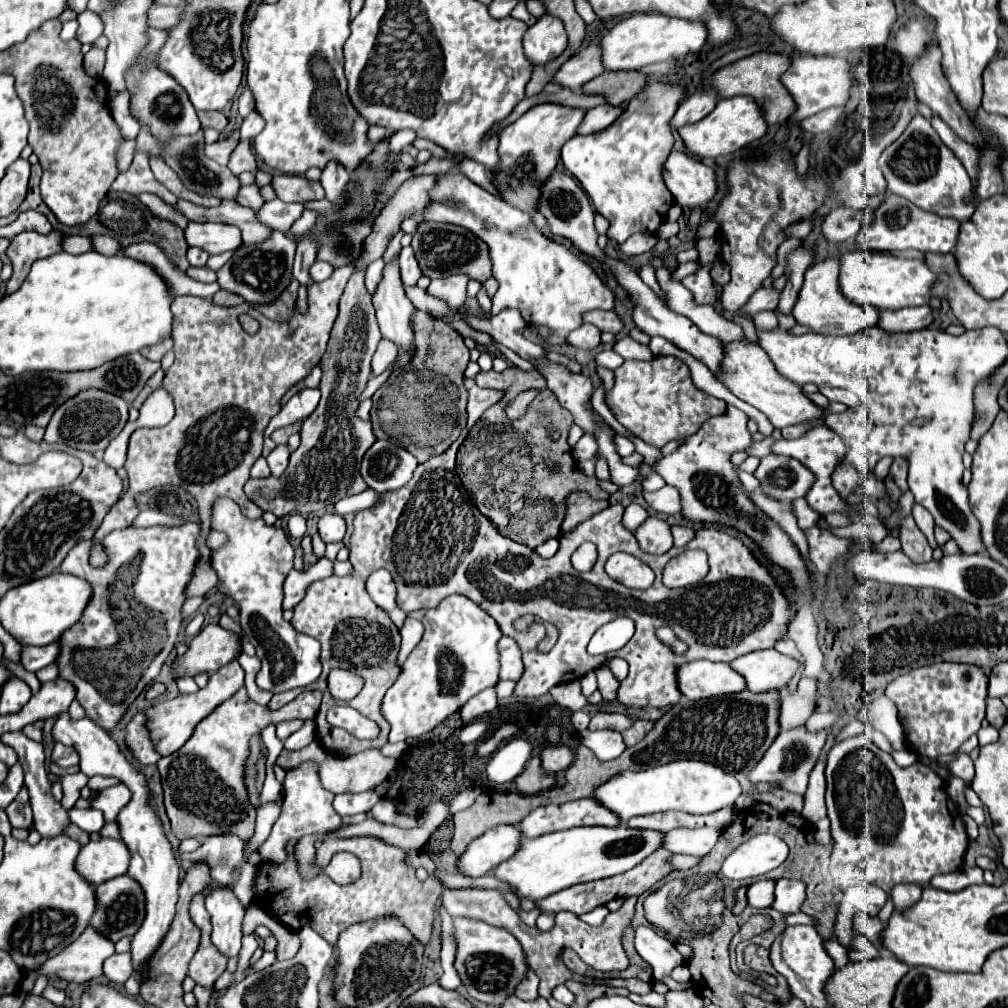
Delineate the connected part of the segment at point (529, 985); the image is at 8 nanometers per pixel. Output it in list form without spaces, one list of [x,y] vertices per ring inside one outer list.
[[[532,970],[528,972],[528,978],[518,986],[516,996],[522,998],[522,1000],[534,1000],[534,998],[538,998],[538,976]]]

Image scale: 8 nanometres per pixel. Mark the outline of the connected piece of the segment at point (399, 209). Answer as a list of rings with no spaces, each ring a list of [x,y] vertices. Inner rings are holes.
[[[418,176],[406,180],[396,190],[396,194],[382,208],[380,216],[374,220],[372,234],[364,240],[364,254],[358,260],[358,266],[368,266],[374,258],[382,258],[388,240],[400,230],[400,222],[424,210],[426,202],[430,202],[428,190],[434,186],[434,182],[436,176]]]

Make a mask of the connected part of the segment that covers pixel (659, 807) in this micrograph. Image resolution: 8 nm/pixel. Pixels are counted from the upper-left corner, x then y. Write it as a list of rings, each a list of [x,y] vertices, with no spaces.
[[[676,760],[670,764],[650,766],[642,772],[622,772],[594,788],[592,798],[608,806],[610,812],[618,814],[620,826],[634,816],[666,812],[666,810],[682,810],[688,814],[710,814],[724,806],[732,806],[740,796],[740,784],[734,776],[726,774],[718,766],[702,760]]]

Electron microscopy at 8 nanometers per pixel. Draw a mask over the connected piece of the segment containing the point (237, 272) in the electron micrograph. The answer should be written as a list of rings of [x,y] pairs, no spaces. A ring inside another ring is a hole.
[[[274,230],[270,234],[270,238],[260,244],[254,244],[248,248],[246,248],[246,244],[242,244],[240,248],[236,248],[232,258],[216,272],[216,276],[218,276],[216,282],[224,290],[240,294],[248,304],[272,302],[280,296],[280,292],[292,280],[294,252],[296,252],[296,244],[290,238],[286,238],[286,234]]]

